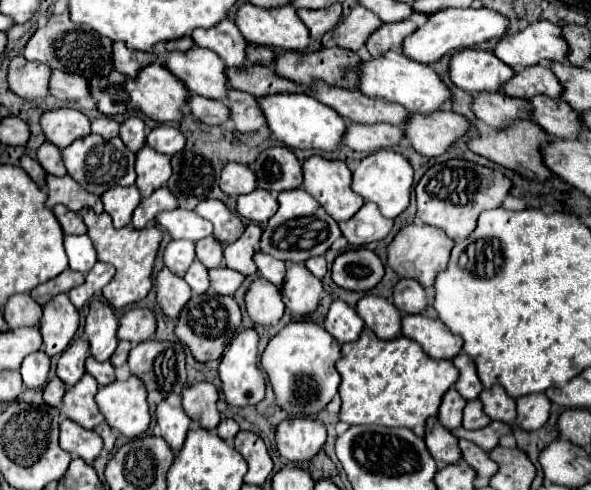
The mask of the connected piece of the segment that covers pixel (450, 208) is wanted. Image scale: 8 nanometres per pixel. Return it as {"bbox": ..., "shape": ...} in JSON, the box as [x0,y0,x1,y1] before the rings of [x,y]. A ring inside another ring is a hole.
{"bbox":[416,160,512,240],"shape":[[[448,160],[442,164],[434,164],[432,168],[428,168],[428,172],[416,186],[416,202],[418,202],[416,216],[424,224],[444,230],[446,236],[452,240],[454,238],[464,240],[470,232],[474,232],[476,220],[484,210],[502,206],[502,200],[506,198],[510,186],[512,184],[504,174],[472,162]]]}

